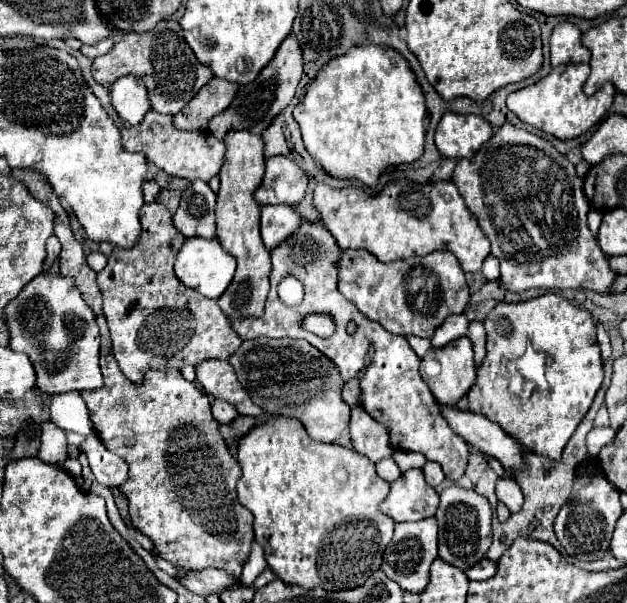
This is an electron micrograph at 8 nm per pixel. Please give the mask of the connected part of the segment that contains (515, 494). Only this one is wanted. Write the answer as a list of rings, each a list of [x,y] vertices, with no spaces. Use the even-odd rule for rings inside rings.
[[[502,477],[496,483],[496,497],[510,509],[510,513],[520,511],[524,499],[522,499],[522,491],[518,487],[518,483],[512,477]]]

